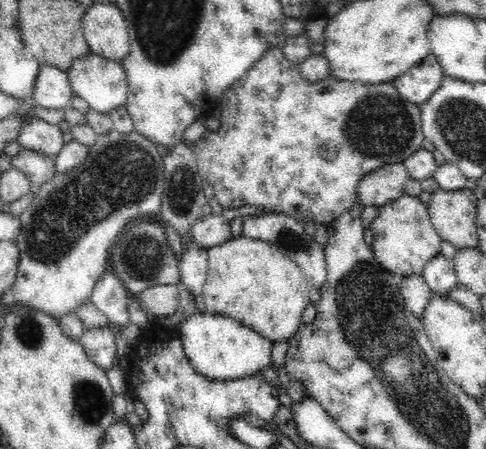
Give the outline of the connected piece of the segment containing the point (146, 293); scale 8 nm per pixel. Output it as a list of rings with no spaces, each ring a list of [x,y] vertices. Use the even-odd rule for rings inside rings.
[[[153,285],[135,295],[140,307],[156,319],[170,317],[176,311],[179,299],[175,285]]]

